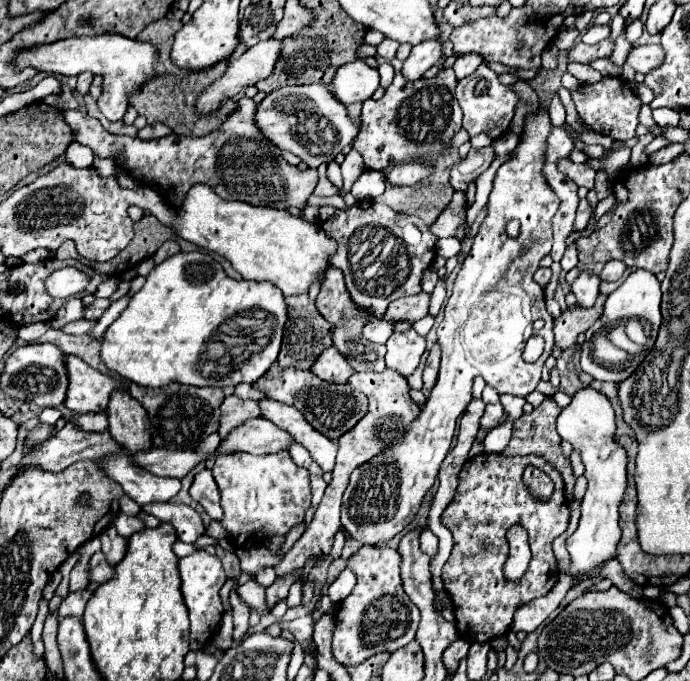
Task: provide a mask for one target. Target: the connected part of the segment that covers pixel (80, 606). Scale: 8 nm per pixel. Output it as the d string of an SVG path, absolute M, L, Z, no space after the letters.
M78 590L78 592L70 592L62 604L60 604L60 610L58 610L58 620L62 620L64 616L82 616L84 614L84 608L88 604L88 600L92 598L92 590Z

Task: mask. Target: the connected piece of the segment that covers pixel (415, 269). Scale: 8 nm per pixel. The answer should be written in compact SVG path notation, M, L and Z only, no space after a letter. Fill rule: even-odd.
M364 200L346 212L340 212L338 208L332 206L322 206L318 222L324 224L326 236L338 242L338 250L336 254L330 256L330 264L342 270L346 280L346 290L352 302L360 310L364 310L370 318L382 318L386 306L392 300L422 292L420 280L424 270L428 270L436 258L434 246L438 240L436 236L432 236L432 232L428 232L424 220L416 216L398 214L386 204ZM406 224L414 224L422 232L420 244L408 246L402 240L402 230Z

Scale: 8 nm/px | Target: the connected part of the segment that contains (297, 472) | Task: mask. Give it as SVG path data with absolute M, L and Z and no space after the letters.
M286 450L266 456L252 456L244 452L220 456L214 462L212 474L222 494L222 526L232 534L232 540L238 546L260 544L260 540L272 534L286 534L292 526L304 520L304 514L310 508L308 472L296 466Z

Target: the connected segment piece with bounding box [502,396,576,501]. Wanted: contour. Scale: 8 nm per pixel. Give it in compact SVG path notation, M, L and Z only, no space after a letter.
M546 396L546 400L532 410L532 414L524 414L512 424L512 438L508 446L502 450L502 456L526 456L526 454L540 454L544 456L552 466L556 466L562 474L564 481L565 496L568 500L573 500L573 489L576 477L573 475L570 458L566 458L560 450L560 436L556 432L556 418L562 412L562 408L552 400L552 396Z

